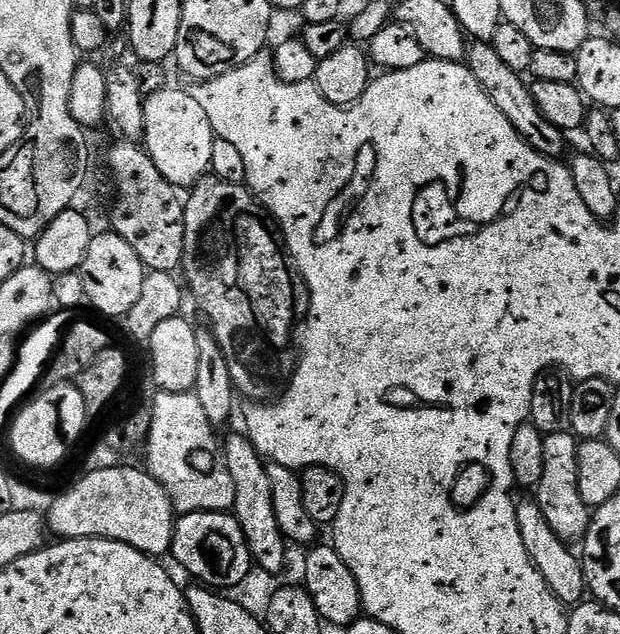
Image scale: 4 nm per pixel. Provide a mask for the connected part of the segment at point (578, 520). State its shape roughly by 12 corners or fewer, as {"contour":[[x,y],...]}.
{"contour":[[544,436],[534,498],[550,529],[583,540],[590,508],[578,489],[580,443]]}

